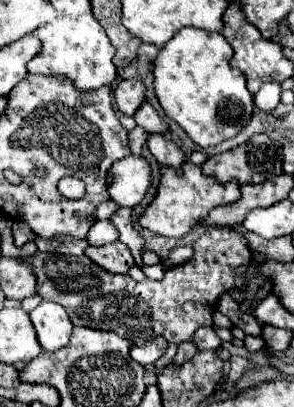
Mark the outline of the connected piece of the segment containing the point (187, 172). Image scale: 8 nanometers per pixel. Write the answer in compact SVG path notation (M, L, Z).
M191 161L183 163L183 171L171 167L161 167L161 181L153 201L139 215L139 225L157 235L165 237L183 237L187 235L213 207L233 203L241 197L239 183L217 183L207 175L201 175L201 169Z

